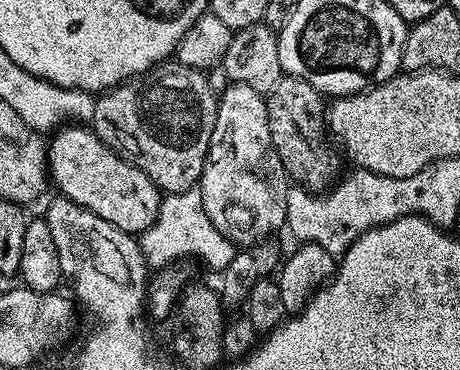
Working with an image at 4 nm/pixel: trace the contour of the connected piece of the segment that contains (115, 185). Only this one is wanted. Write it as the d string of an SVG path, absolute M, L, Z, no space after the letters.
M86 124L67 125L57 129L47 145L47 165L49 181L59 188L58 192L73 203L93 211L105 223L113 223L121 231L132 235L140 235L159 217L161 191L135 165L130 165L125 159L118 157L112 149L105 147L94 129Z

